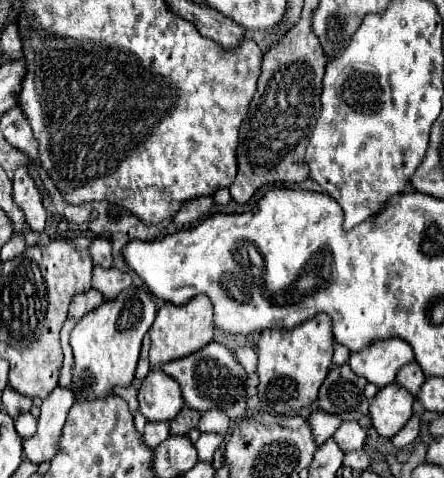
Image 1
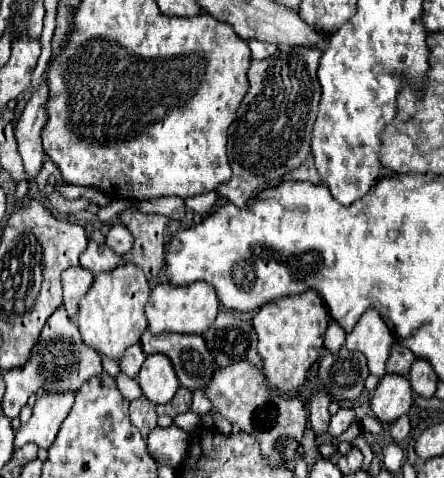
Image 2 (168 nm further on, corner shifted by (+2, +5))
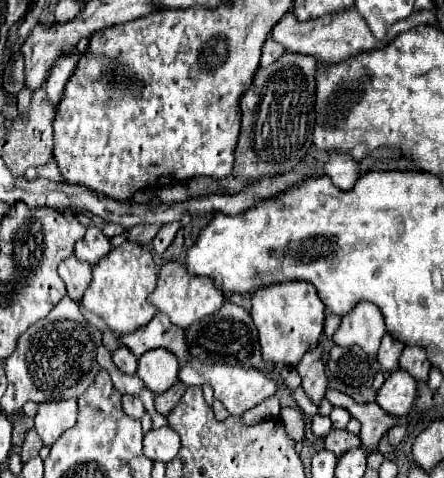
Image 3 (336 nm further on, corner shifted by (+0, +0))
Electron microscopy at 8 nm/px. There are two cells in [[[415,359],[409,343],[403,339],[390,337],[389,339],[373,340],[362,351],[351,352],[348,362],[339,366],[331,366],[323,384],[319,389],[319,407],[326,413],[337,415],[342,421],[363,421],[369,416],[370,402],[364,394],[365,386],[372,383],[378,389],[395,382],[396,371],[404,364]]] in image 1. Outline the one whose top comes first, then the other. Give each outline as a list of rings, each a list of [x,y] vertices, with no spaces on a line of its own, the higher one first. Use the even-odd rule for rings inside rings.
[[[390,337],[373,340],[362,351],[351,352],[348,364],[355,374],[382,389],[395,382],[396,371],[414,359],[409,343]]]
[[[348,362],[331,366],[319,389],[319,407],[342,421],[363,421],[369,416],[370,402],[364,394],[368,381],[355,374]]]

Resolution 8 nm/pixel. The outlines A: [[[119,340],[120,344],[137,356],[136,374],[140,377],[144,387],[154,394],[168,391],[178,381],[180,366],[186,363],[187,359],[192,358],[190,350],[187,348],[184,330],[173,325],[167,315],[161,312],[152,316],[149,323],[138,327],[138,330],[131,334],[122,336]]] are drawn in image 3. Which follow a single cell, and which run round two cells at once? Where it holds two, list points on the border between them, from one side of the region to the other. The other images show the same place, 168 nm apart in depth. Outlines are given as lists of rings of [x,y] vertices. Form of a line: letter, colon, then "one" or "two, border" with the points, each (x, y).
A: two, border (137, 357), (148, 350), (162, 347), (168, 349), (181, 364)

